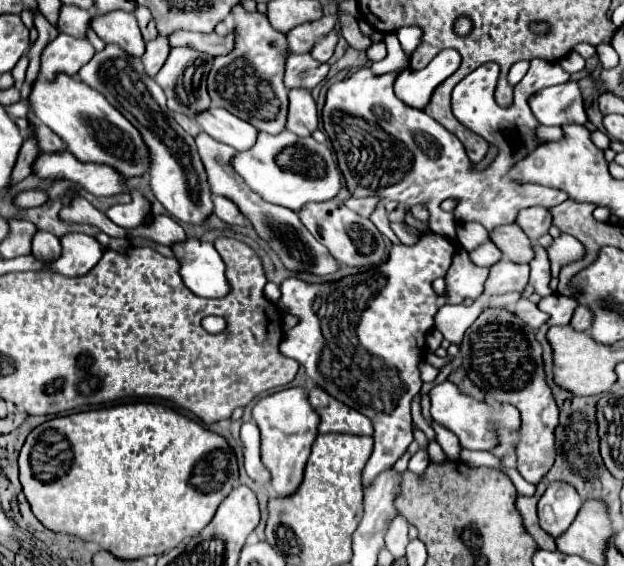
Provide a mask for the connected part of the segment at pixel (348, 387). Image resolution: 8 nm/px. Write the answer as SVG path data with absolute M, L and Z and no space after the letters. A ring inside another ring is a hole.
M428 232L420 236L420 240L412 246L393 245L390 248L390 258L384 264L374 266L366 272L350 274L340 280L320 282L320 284L310 284L300 278L286 278L280 284L282 298L278 302L278 308L288 310L290 314L300 318L300 324L286 332L280 344L280 352L284 356L292 356L294 360L298 360L306 368L306 374L310 376L314 386L320 386L336 400L366 414L374 424L374 452L362 474L364 486L370 480L374 480L378 472L390 468L414 440L410 402L422 388L418 366L420 360L424 358L422 350L426 346L426 334L434 328L436 312L446 304L462 304L466 298L478 300L484 292L488 268L476 266L474 262L470 262L466 254L454 256L454 252L456 246L448 238ZM444 276L446 276L446 290L444 294L436 294L429 280L434 282L436 278L444 278Z

